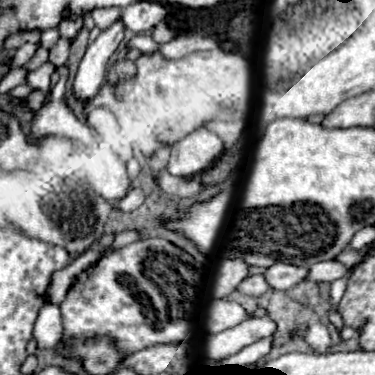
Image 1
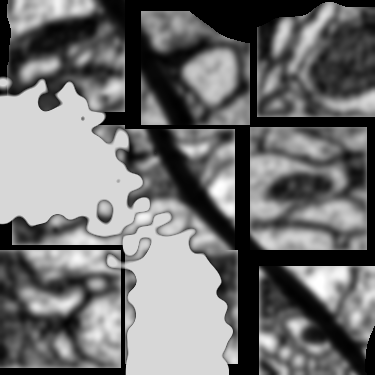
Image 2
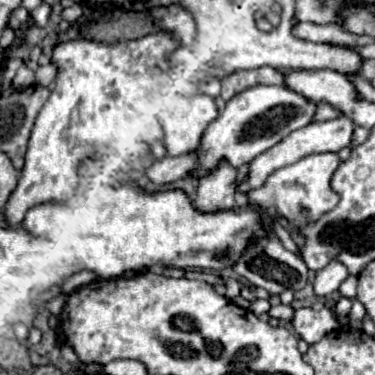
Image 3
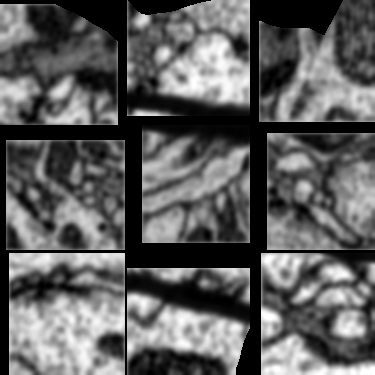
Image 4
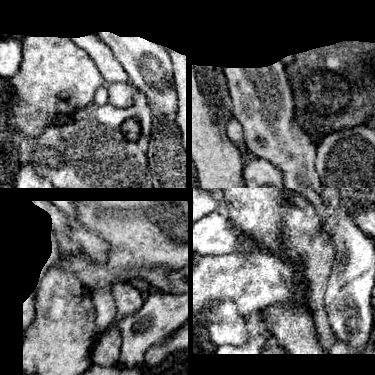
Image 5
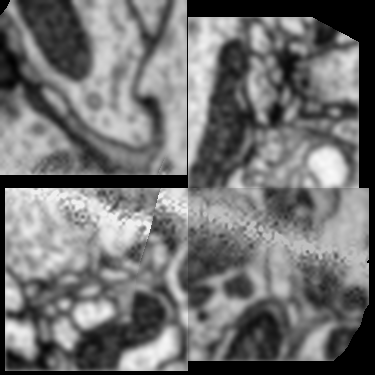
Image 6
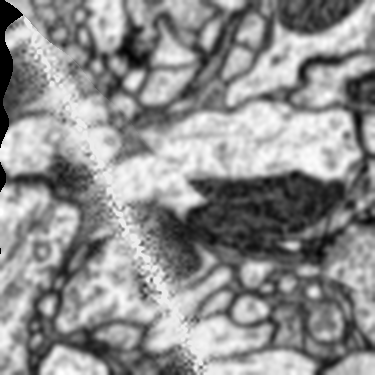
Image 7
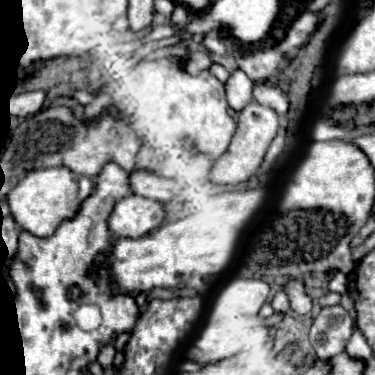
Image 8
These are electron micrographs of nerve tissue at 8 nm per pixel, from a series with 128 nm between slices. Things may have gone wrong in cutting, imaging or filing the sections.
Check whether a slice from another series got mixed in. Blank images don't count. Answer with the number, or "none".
5

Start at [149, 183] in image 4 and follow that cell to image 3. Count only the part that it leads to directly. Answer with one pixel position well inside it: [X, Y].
[261, 117]

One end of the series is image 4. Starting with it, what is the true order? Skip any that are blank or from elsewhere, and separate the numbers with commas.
4, 3, 2, 8, 7, 1, 6

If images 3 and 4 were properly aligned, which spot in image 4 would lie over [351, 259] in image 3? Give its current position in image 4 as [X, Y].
[315, 145]

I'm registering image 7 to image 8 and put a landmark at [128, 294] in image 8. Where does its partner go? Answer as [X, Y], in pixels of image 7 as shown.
[84, 233]

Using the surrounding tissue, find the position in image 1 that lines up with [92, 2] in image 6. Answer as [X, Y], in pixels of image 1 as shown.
[365, 43]

